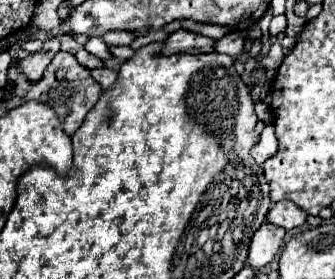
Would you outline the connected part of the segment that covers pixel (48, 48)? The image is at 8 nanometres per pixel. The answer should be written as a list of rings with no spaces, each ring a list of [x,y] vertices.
[[[51,38],[51,40],[43,42],[43,48],[41,48],[39,52],[29,54],[23,62],[21,62],[21,60],[17,60],[17,64],[21,66],[23,74],[25,74],[25,76],[29,76],[29,80],[37,82],[37,80],[41,80],[41,76],[43,76],[45,68],[49,66],[49,62],[53,60],[53,56],[55,56],[59,50],[61,50],[59,40],[57,40],[57,38]]]

